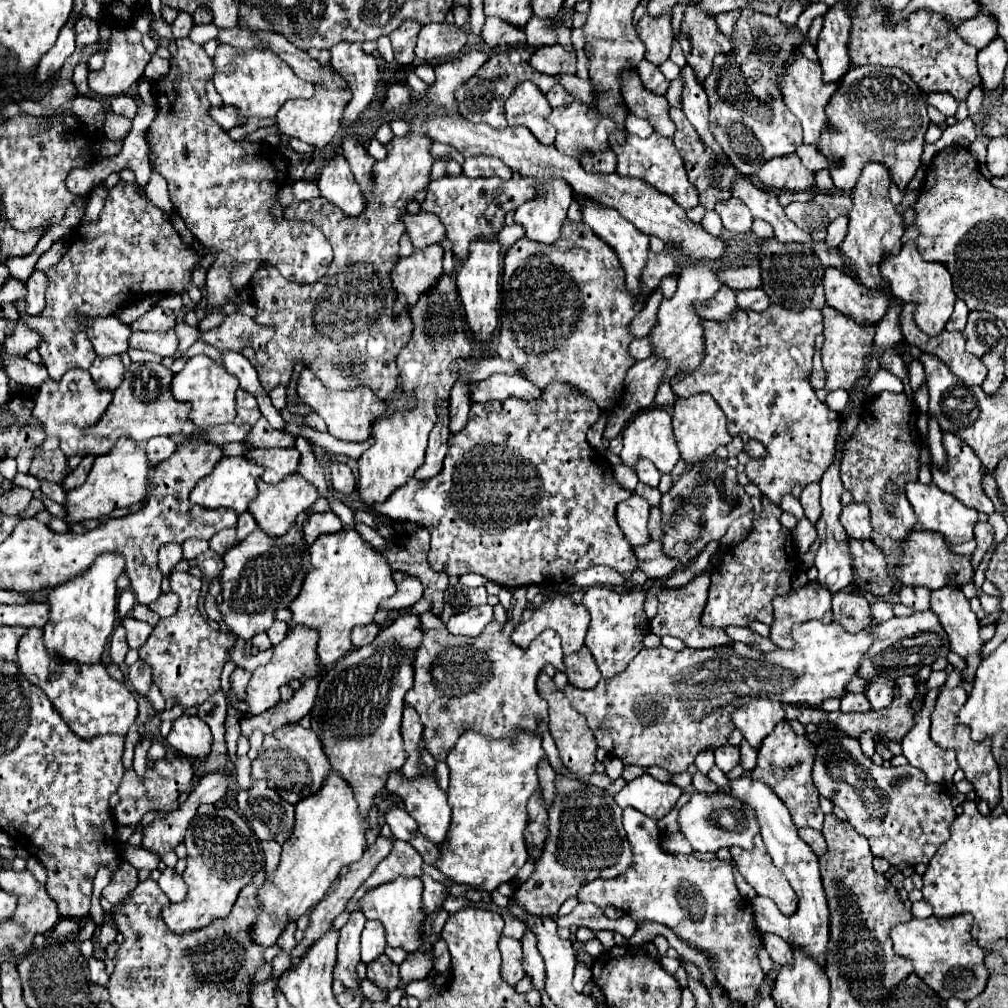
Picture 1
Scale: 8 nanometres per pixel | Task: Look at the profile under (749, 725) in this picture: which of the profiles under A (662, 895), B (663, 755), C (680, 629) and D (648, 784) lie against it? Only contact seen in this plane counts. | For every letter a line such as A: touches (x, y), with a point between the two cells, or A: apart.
A: apart
B: touches (757, 697)
C: apart
D: apart

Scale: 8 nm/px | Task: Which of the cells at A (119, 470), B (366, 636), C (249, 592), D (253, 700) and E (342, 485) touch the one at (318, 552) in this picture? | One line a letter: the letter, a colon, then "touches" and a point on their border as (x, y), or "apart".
A: apart
B: touches (354, 628)
C: touches (304, 576)
D: touches (315, 641)
E: apart

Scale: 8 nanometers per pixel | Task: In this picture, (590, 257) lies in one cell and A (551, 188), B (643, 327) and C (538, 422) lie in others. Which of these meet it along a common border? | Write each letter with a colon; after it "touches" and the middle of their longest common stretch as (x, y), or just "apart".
A: touches (546, 244)
B: touches (632, 320)
C: touches (580, 389)

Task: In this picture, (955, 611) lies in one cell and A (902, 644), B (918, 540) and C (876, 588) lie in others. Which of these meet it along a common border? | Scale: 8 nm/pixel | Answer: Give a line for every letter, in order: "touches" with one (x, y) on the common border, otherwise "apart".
A: touches (942, 628)
B: touches (940, 587)
C: apart

